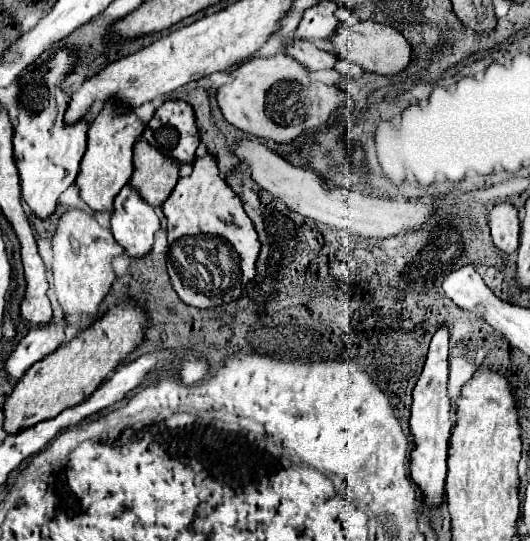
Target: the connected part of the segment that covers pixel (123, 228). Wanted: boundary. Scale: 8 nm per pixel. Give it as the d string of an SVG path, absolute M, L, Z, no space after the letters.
M126 184L116 196L112 212L112 234L126 250L126 256L148 254L158 228L160 222L154 208L142 200L136 188Z

